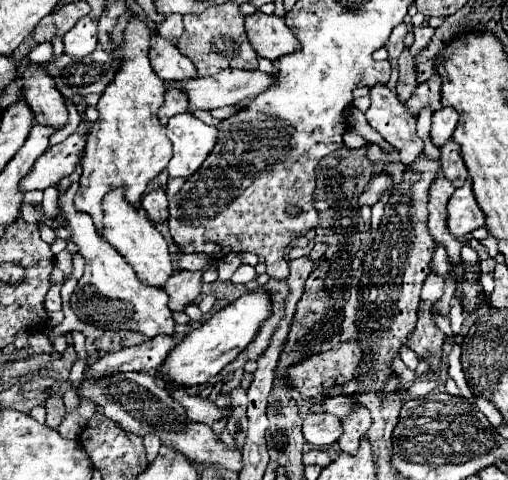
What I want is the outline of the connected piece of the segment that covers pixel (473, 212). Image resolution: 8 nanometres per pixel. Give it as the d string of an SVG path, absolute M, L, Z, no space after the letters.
M467 180L461 188L453 192L447 202L447 228L455 238L463 238L465 234L473 232L475 228L485 224L485 214L479 208L471 182Z

